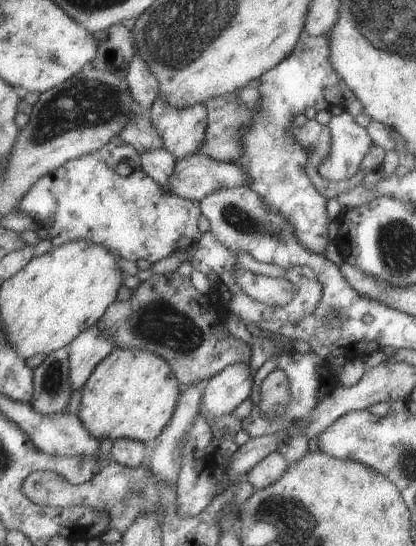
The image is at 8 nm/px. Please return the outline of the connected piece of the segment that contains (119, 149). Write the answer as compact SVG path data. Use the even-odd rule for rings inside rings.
M118 135L113 136L98 150L87 152L75 159L70 159L40 177L26 192L18 203L18 209L27 212L39 225L46 229L53 245L60 246L73 240L85 240L104 247L115 257L133 262L145 259L150 264L171 254L187 252L195 249L198 242L198 223L200 205L198 201L183 199L155 183L140 166L140 157L136 149L124 142ZM125 162L131 167L128 175L121 176L115 172L115 166Z

